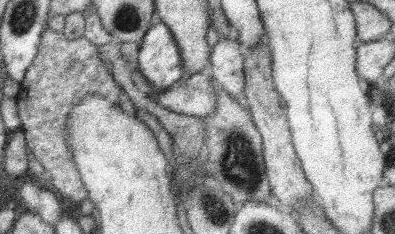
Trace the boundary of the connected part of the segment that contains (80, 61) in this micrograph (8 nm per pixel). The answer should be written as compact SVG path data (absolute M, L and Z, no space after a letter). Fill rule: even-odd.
M46 26L40 38L38 54L20 82L20 92L16 98L18 120L22 124L26 148L30 148L30 152L42 164L44 172L50 174L50 190L56 192L58 198L68 198L70 202L78 204L86 200L88 194L80 182L72 152L66 144L66 120L68 112L92 94L102 100L110 100L114 106L118 106L118 96L122 94L122 88L114 84L110 72L104 70L98 48L94 48L84 36L70 42L64 32L54 32Z

